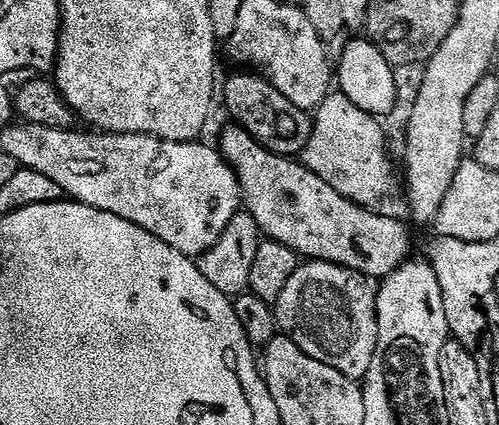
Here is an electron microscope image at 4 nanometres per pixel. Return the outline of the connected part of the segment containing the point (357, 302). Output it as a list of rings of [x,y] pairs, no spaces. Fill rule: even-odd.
[[[302,262],[297,268],[295,277],[287,281],[287,289],[283,289],[283,293],[278,297],[275,314],[280,334],[293,339],[295,345],[299,345],[303,353],[307,353],[307,357],[315,357],[315,361],[323,361],[323,365],[331,365],[331,369],[339,369],[343,377],[354,381],[364,380],[375,361],[379,341],[377,291],[366,276],[349,271],[338,263]]]

